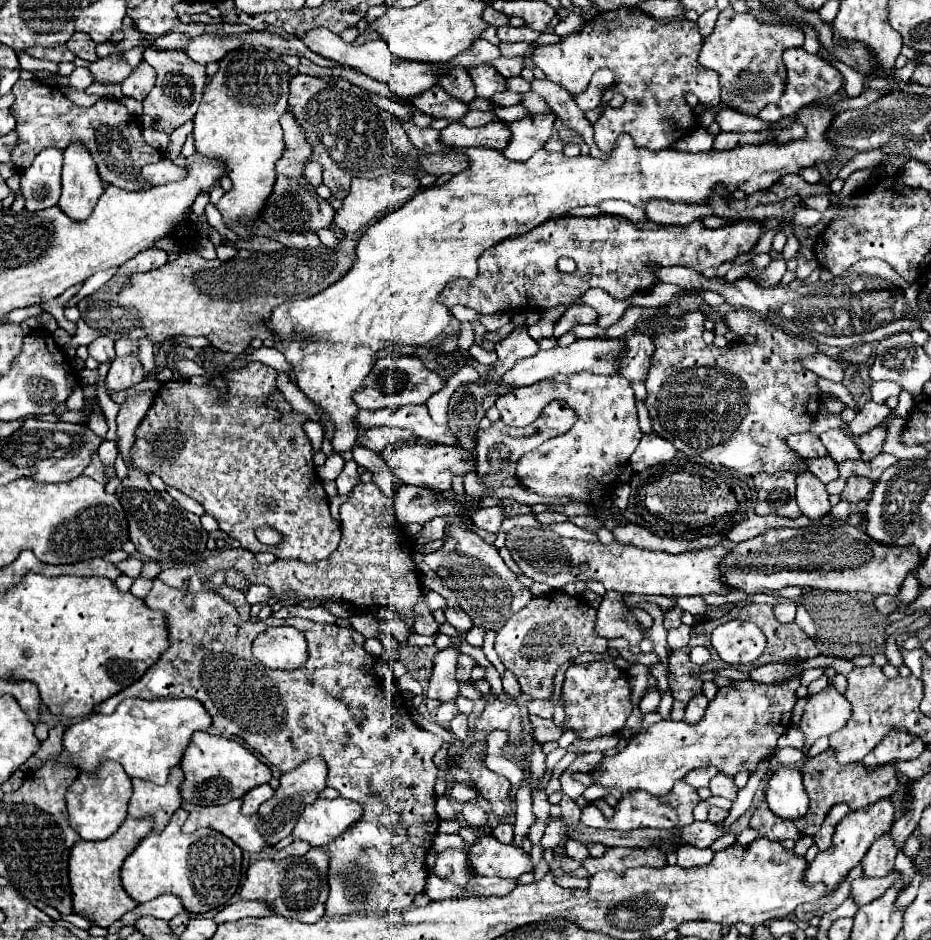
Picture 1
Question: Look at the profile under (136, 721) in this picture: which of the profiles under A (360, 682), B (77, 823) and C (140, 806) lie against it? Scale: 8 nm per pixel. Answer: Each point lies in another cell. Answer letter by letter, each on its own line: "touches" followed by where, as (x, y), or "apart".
A: touches (160, 698)
B: touches (112, 760)
C: touches (152, 780)

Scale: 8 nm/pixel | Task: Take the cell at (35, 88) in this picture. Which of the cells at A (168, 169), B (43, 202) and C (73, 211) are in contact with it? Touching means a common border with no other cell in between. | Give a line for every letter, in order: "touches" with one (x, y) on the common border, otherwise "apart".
A: touches (142, 175)
B: touches (39, 152)
C: touches (92, 157)

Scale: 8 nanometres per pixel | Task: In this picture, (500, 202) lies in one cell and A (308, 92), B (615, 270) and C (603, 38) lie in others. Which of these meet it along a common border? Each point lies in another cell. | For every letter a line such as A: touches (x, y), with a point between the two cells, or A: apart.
A: touches (466, 167)
B: touches (486, 251)
C: touches (638, 145)

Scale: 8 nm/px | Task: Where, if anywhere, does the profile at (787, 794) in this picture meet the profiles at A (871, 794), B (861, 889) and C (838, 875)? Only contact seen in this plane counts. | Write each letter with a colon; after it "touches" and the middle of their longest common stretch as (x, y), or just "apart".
A: touches (806, 794)
B: apart
C: apart

